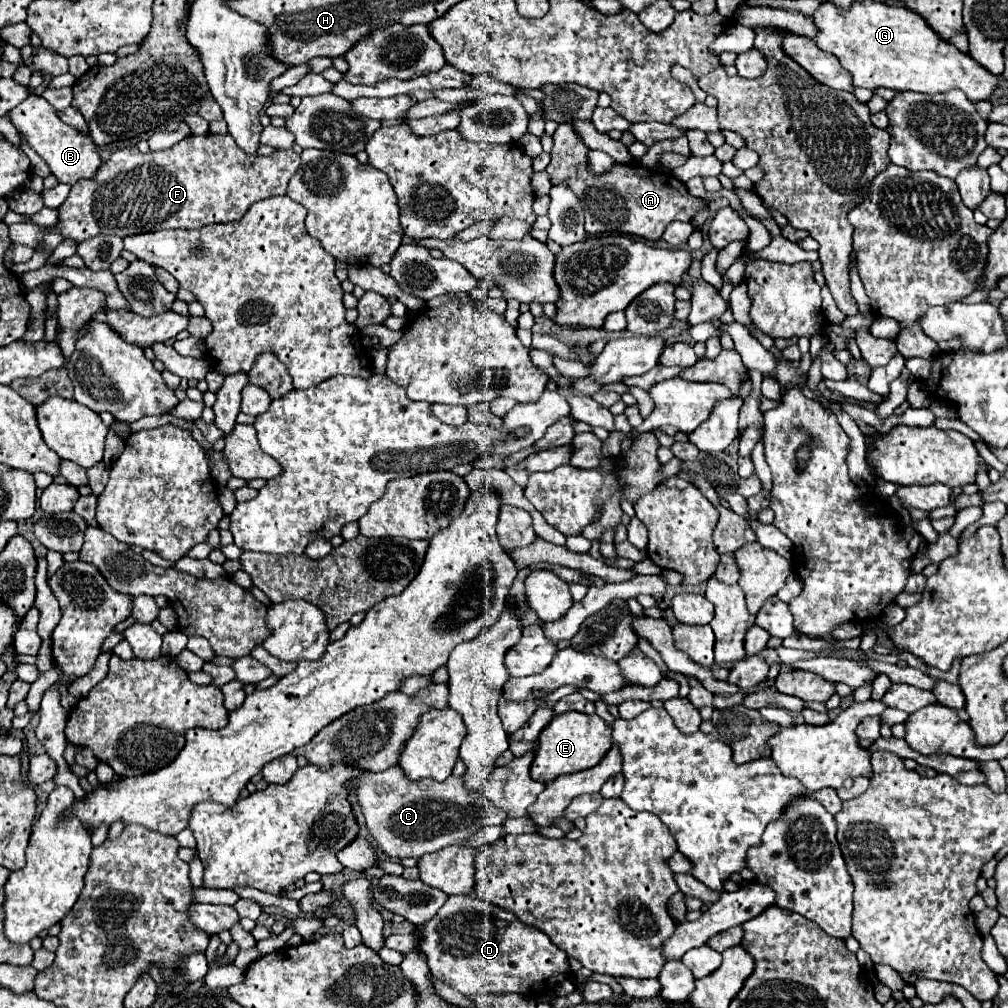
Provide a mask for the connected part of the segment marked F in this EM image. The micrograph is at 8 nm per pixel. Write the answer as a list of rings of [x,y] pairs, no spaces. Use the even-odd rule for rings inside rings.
[[[202,134],[202,136],[186,136],[178,144],[166,150],[156,150],[156,152],[146,152],[142,154],[136,146],[120,148],[118,152],[112,154],[108,162],[102,164],[102,168],[96,174],[96,180],[80,180],[70,188],[68,198],[64,204],[58,208],[60,210],[60,220],[58,228],[38,228],[36,224],[30,222],[20,222],[10,226],[10,240],[16,244],[26,244],[26,246],[36,246],[38,238],[42,238],[48,232],[58,232],[64,238],[72,240],[86,240],[98,234],[112,234],[112,236],[132,236],[132,234],[144,234],[144,232],[156,232],[156,230],[168,230],[168,228],[202,228],[208,224],[216,222],[232,222],[240,220],[246,210],[264,198],[270,196],[282,196],[286,194],[288,182],[298,170],[300,156],[288,148],[288,150],[276,150],[270,156],[252,156],[242,152],[230,134]]]

